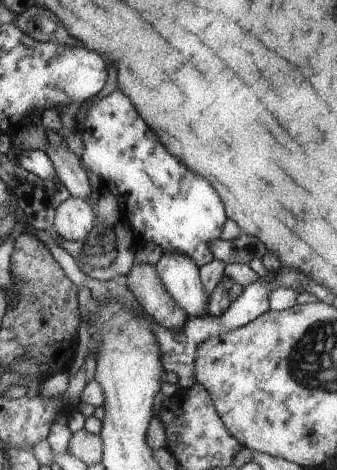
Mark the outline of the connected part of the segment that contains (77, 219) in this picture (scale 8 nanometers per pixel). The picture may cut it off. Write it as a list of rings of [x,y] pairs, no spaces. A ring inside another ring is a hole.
[[[70,196],[55,211],[52,231],[55,231],[67,244],[81,245],[90,229],[97,225],[98,219],[88,202]]]

